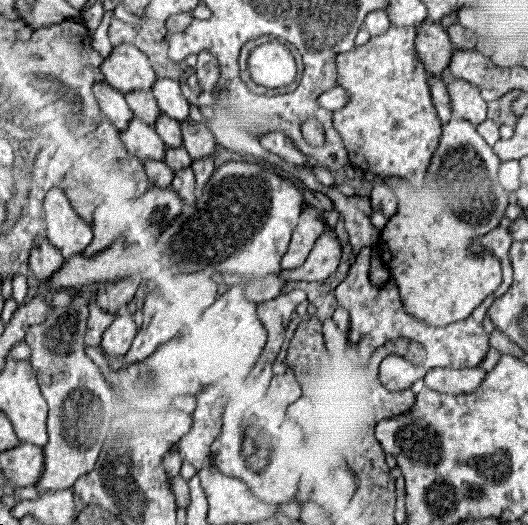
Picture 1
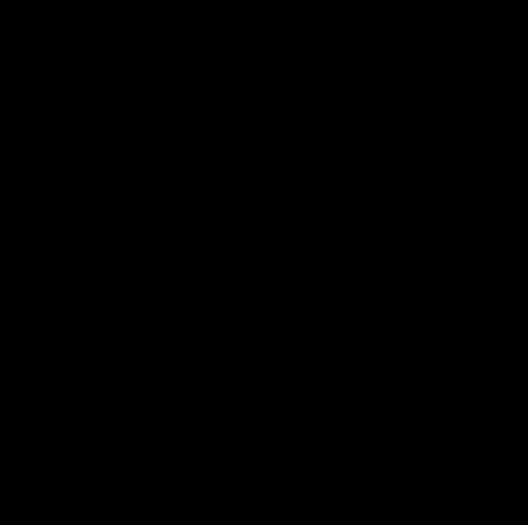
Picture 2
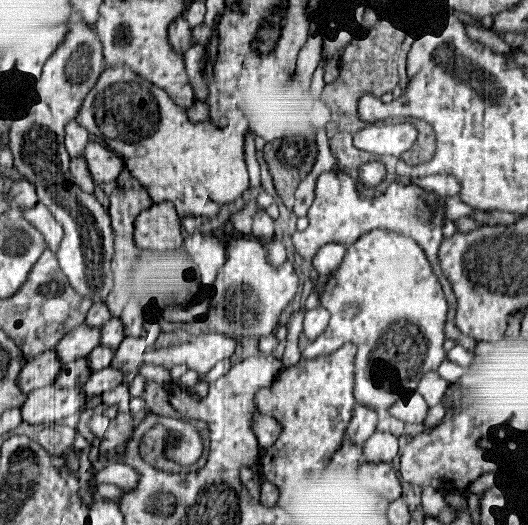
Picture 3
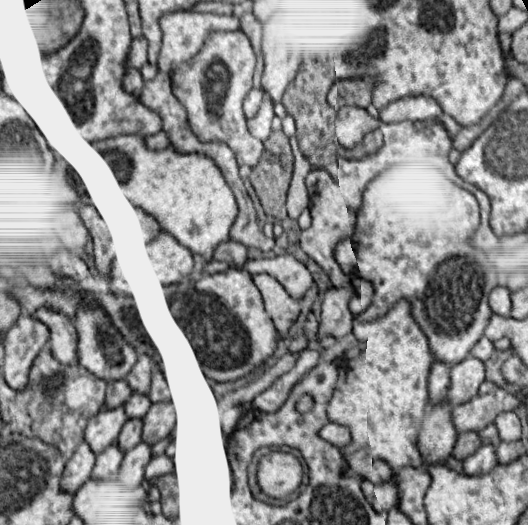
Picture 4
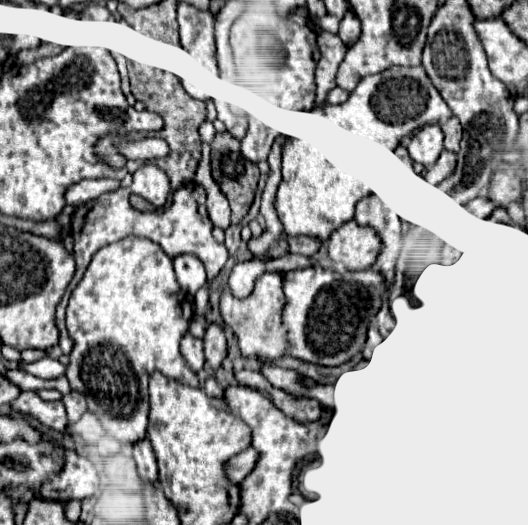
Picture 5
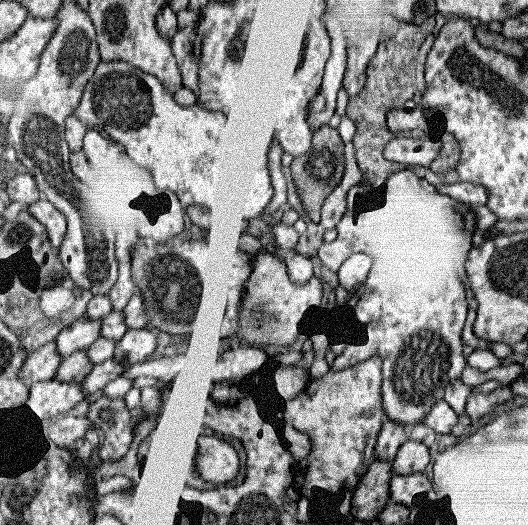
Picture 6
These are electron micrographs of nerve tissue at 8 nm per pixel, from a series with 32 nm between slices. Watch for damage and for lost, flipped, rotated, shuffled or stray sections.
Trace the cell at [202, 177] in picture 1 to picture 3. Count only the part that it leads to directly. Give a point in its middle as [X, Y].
[132, 317]

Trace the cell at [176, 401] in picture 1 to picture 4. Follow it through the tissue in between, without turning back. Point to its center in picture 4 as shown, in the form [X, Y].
[158, 141]

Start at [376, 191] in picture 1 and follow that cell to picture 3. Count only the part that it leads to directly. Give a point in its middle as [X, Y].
[317, 323]

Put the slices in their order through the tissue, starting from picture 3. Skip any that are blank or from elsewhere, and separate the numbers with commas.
3, 6, 5, 4, 1

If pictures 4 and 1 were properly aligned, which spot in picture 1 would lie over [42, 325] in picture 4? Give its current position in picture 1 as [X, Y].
[87, 244]

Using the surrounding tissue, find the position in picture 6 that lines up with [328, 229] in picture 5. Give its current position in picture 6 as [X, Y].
[180, 199]

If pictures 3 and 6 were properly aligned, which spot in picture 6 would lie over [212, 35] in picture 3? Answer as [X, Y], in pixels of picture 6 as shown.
[198, 19]

